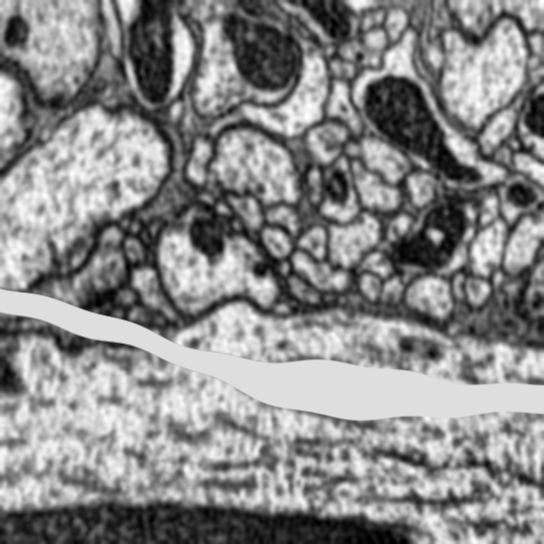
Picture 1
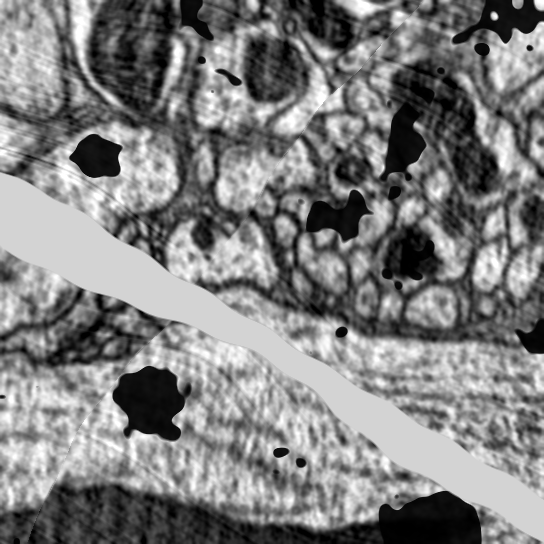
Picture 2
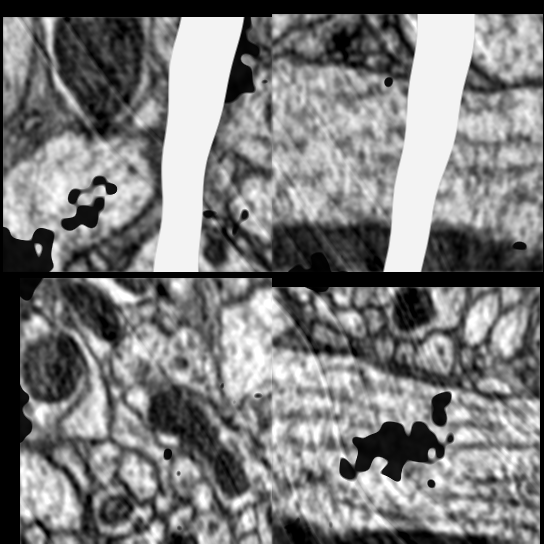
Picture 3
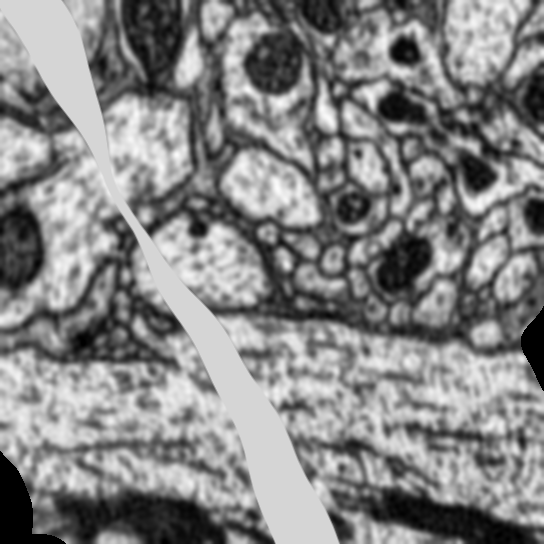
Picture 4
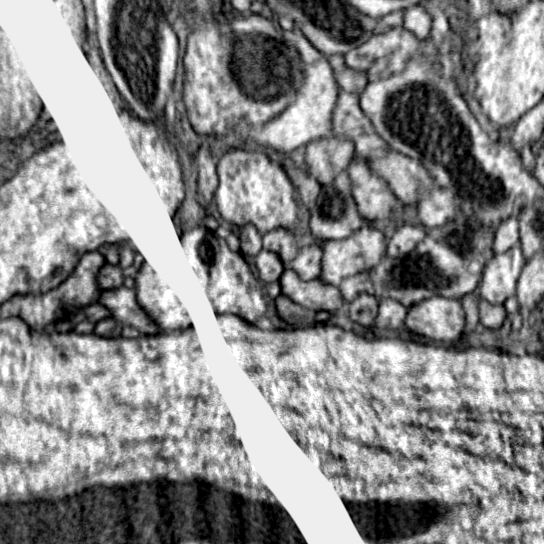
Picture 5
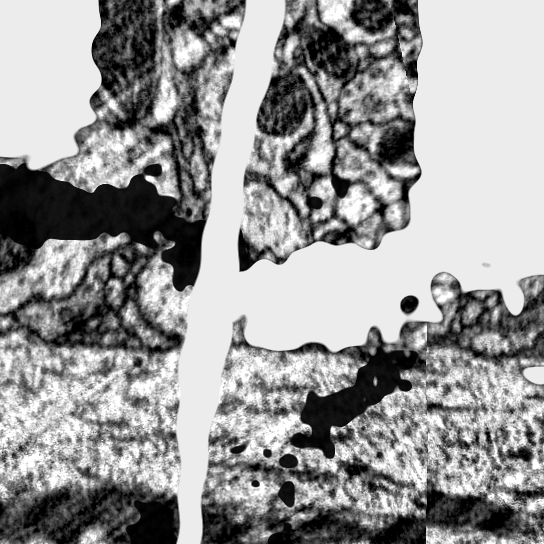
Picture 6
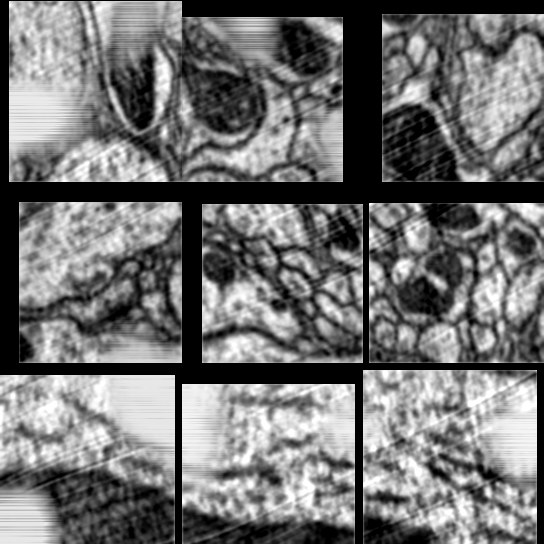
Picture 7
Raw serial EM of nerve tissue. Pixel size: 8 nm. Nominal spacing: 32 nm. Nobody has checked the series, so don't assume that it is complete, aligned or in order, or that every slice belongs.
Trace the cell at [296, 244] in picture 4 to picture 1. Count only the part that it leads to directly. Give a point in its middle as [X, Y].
[285, 216]

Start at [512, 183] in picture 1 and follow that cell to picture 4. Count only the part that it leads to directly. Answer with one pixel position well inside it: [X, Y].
[534, 218]

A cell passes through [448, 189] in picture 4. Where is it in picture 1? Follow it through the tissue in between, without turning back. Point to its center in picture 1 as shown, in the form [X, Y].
[421, 185]

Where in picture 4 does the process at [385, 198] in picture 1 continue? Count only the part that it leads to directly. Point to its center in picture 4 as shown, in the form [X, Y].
[366, 165]

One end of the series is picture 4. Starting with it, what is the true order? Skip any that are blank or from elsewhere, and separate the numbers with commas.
4, 6, 3, 2, 5, 7, 1

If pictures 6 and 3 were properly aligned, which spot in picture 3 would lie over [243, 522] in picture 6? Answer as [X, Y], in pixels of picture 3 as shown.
[511, 266]

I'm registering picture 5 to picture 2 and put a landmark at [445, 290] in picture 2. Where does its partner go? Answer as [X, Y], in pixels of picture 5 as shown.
[451, 303]

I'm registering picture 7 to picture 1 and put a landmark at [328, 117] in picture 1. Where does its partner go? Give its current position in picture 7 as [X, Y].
[290, 157]

